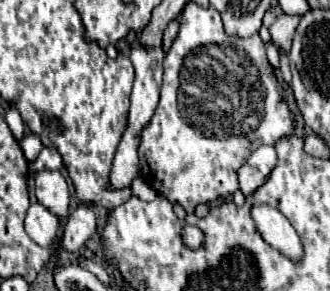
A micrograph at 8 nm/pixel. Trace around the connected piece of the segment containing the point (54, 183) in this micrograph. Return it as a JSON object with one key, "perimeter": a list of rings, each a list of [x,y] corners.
{"perimeter":[[[37,172],[35,174],[35,196],[39,204],[55,212],[55,216],[67,216],[69,212],[69,190],[61,172]]]}

